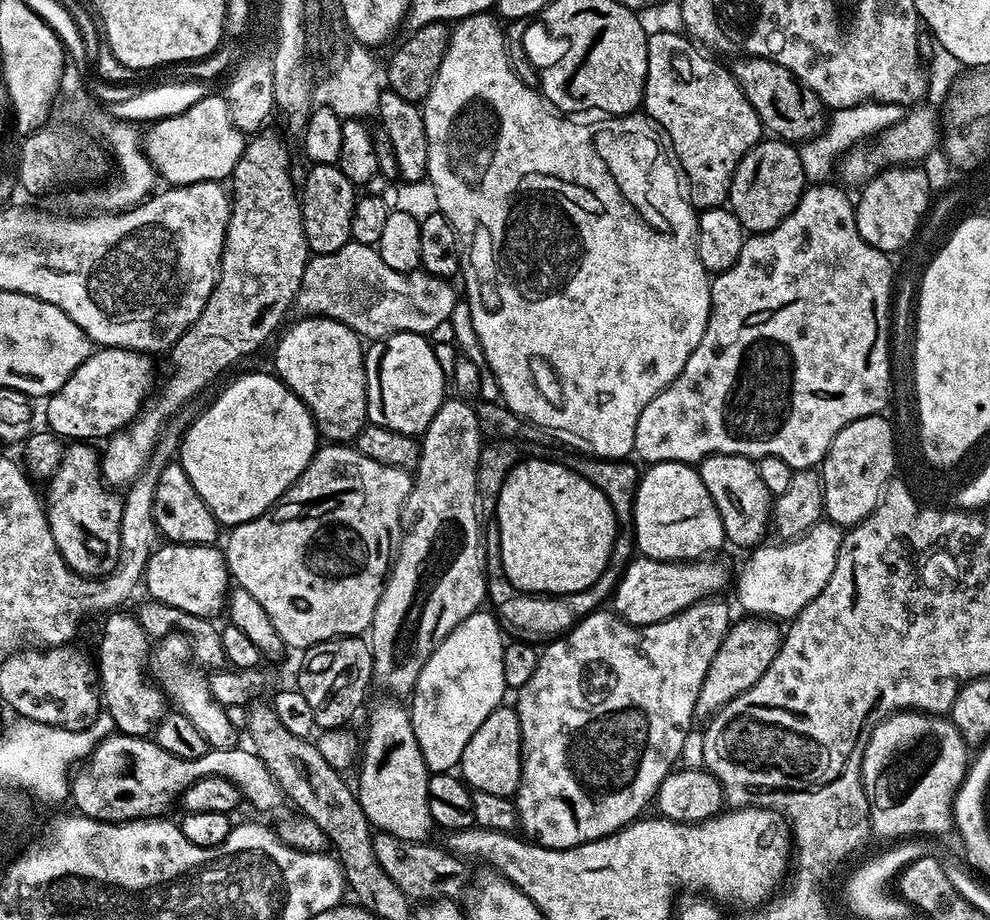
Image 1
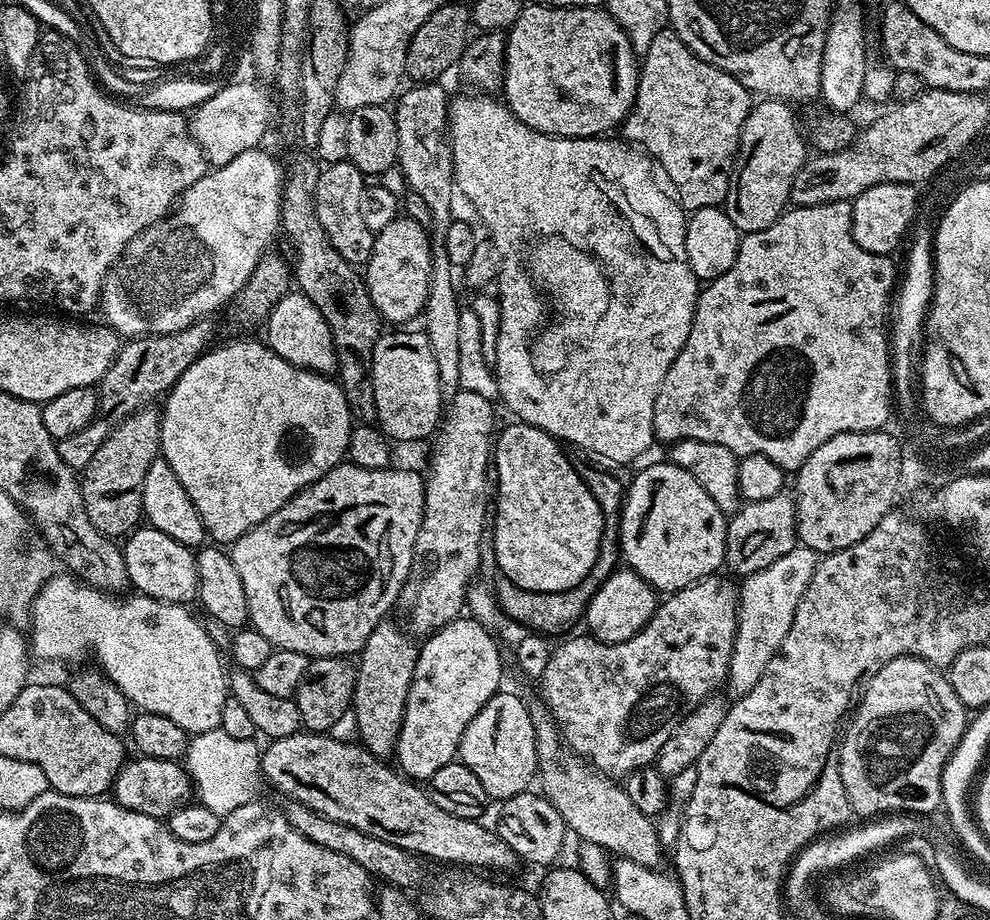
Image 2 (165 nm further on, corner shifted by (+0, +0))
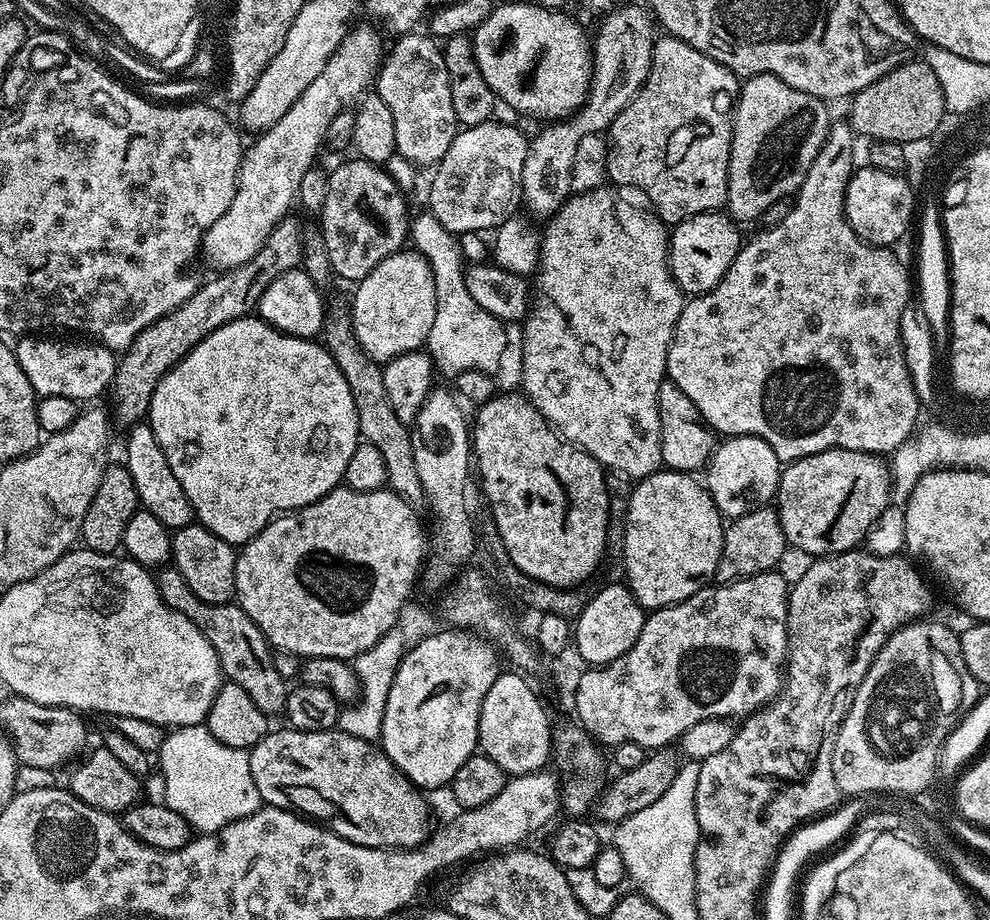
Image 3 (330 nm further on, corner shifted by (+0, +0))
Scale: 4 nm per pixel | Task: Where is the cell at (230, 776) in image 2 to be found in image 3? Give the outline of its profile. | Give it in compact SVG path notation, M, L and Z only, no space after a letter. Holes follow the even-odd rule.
M195 724L194 726L186 726L185 728L177 728L171 734L165 735L164 744L158 753L158 772L164 775L164 796L163 803L170 806L170 810L178 810L178 814L182 814L182 818L186 818L188 825L197 833L207 834L215 832L216 829L226 826L232 820L241 820L250 814L254 814L262 806L260 795L258 794L258 786L254 786L254 774L250 774L250 758L248 752L243 748L231 748L222 742L218 742L218 738L214 738L214 734L210 734L210 730L204 724Z

